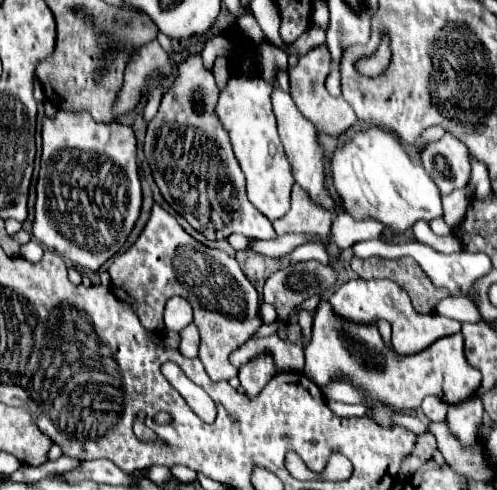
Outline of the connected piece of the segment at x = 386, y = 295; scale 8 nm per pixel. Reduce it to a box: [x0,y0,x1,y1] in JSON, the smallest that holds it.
[328,279,462,355]

